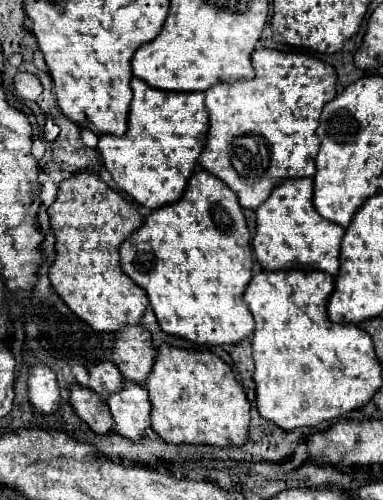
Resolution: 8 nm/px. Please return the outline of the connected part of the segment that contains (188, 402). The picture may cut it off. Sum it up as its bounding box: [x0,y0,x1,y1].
[144,343,250,445]

